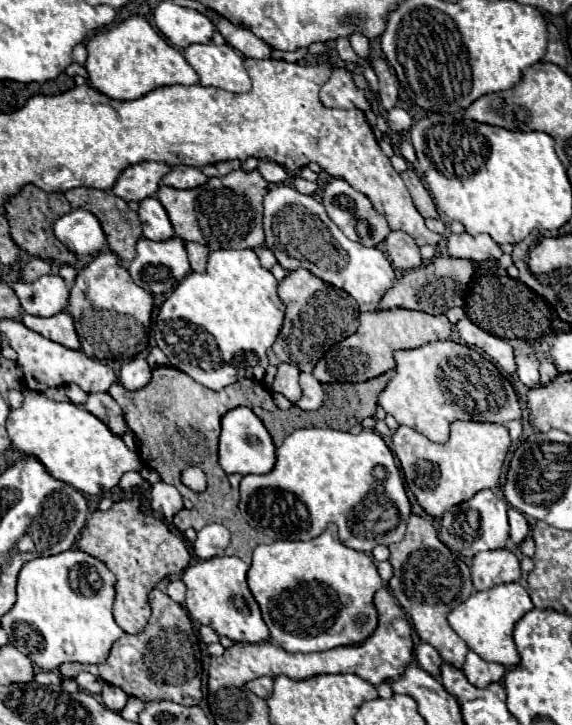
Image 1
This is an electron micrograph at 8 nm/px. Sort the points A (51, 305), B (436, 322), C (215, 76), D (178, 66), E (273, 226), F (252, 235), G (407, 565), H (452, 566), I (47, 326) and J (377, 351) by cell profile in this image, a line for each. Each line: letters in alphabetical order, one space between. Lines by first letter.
A
B J
C
D
E
F
G H
I

